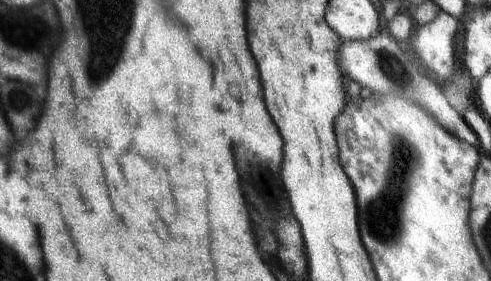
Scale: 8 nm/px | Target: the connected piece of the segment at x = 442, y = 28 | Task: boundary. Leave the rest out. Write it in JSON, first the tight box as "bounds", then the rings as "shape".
{"bounds":[413,12,458,80],"shape":[[[440,12],[432,22],[419,26],[413,42],[419,64],[428,66],[442,80],[450,79],[454,72],[454,32],[458,24],[458,18]]]}

